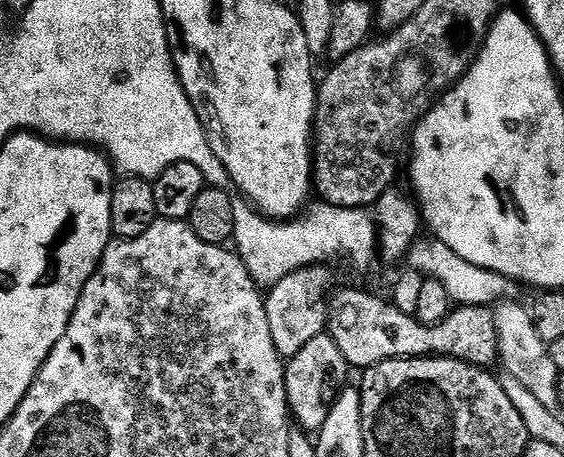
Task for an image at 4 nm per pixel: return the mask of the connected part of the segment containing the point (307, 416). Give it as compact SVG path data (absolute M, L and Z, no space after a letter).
M328 334L312 338L304 350L285 361L286 369L286 404L290 407L293 423L307 428L310 434L317 434L324 426L330 413L330 405L338 399L342 389L347 387L346 372L348 365L340 346Z

